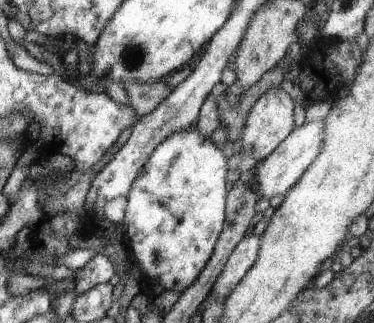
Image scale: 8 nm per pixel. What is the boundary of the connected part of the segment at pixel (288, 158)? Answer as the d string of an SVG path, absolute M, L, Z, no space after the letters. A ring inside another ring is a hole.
M324 120L310 121L310 123L303 123L300 127L296 127L266 160L256 166L256 185L252 185L251 188L256 191L258 199L282 197L290 191L298 183L300 177L303 177L303 173L311 167L312 161L319 157L323 139Z

